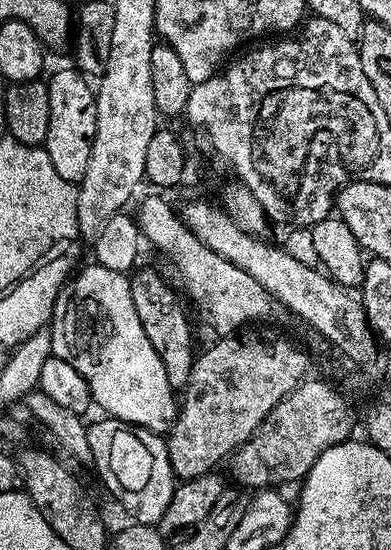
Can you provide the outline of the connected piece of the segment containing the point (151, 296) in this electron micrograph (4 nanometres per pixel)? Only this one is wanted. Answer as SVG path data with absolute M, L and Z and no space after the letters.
M138 267L128 279L135 311L139 314L139 322L143 322L143 334L147 334L148 341L155 348L155 354L159 354L159 362L163 362L167 372L167 382L175 390L184 389L195 359L193 332L189 329L189 322L176 296L169 289L168 282L155 269L140 268Z

